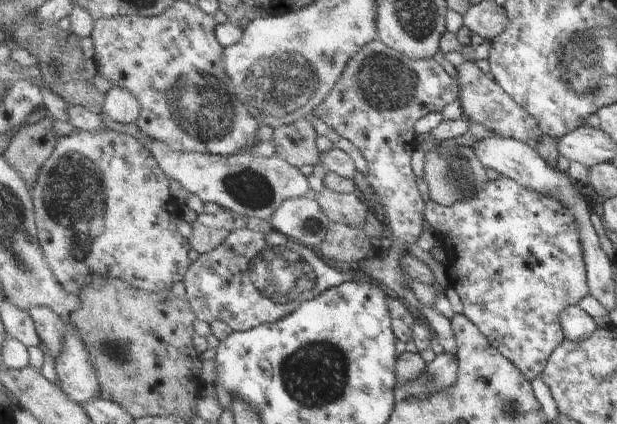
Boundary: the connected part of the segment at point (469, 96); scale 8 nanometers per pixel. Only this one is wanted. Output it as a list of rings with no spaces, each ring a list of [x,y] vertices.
[[[472,61],[458,66],[458,83],[461,88],[460,105],[470,121],[482,124],[501,137],[510,137],[535,149],[545,132],[535,116],[520,106],[492,76],[484,74]]]

